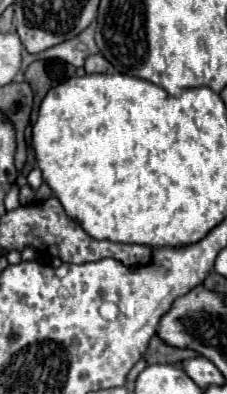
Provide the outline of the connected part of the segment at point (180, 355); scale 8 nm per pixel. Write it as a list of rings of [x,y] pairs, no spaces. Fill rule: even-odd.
[[[152,336],[150,344],[148,344],[148,350],[144,354],[144,360],[146,364],[172,364],[172,366],[178,366],[180,362],[188,360],[188,358],[196,358],[200,356],[198,352],[190,350],[190,348],[174,348],[174,346],[168,346],[160,340],[160,336]]]

